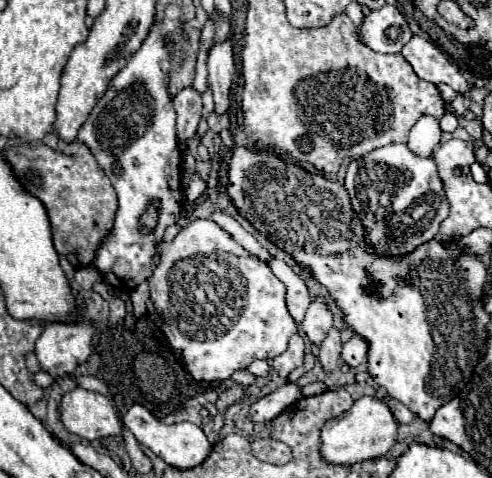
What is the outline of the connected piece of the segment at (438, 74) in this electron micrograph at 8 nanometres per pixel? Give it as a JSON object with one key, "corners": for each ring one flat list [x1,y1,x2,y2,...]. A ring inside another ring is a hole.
{"corners":[[413,35,413,39,403,47,401,53,407,59,407,63,411,63,417,77,433,85,445,83,453,87,457,93,465,93,473,89,473,83,469,83,463,77,461,69,451,61,451,57,443,53,443,49,435,45,431,39]]}

